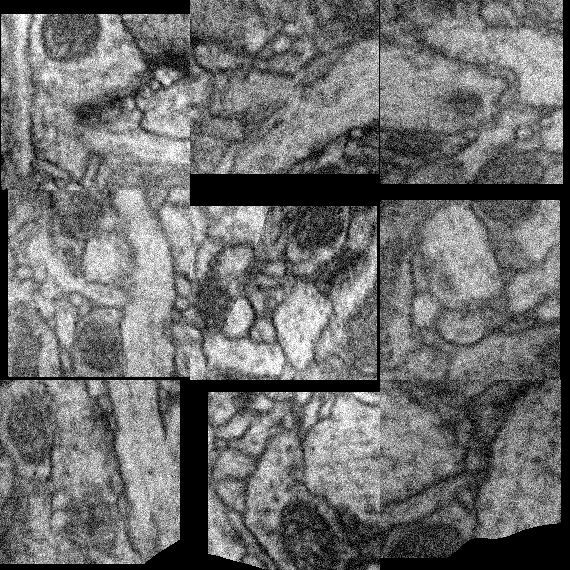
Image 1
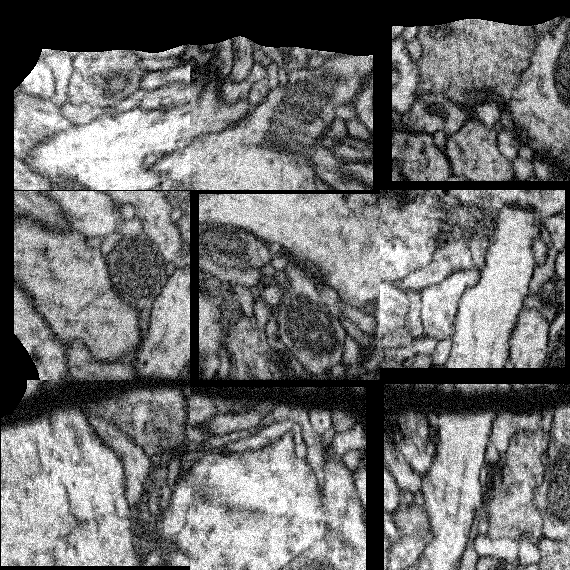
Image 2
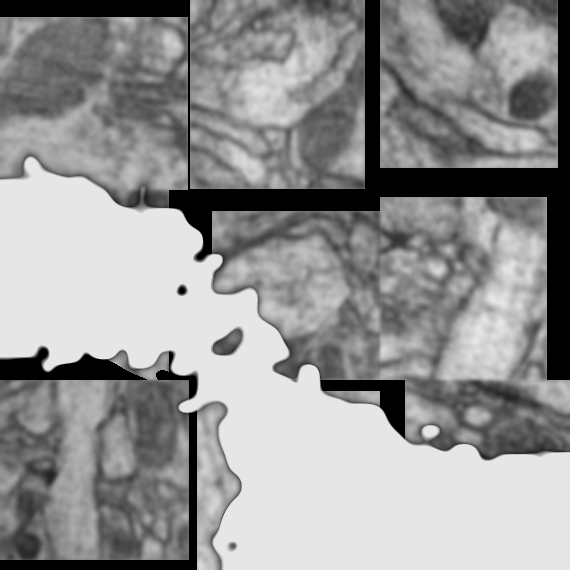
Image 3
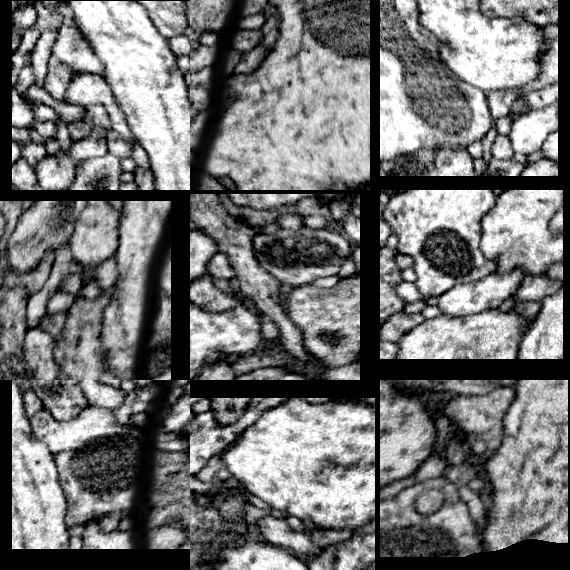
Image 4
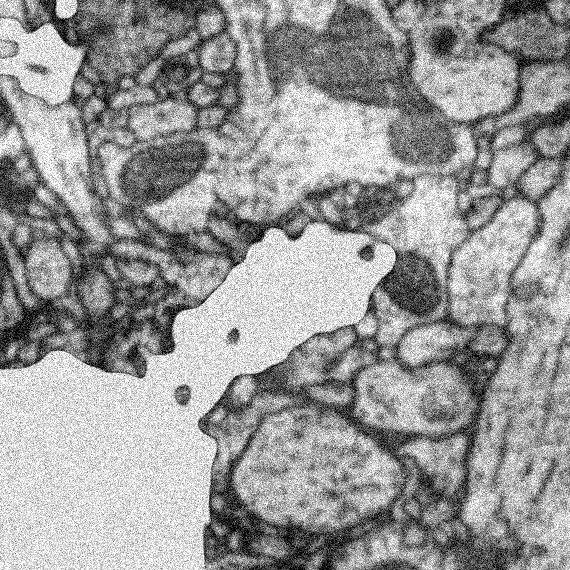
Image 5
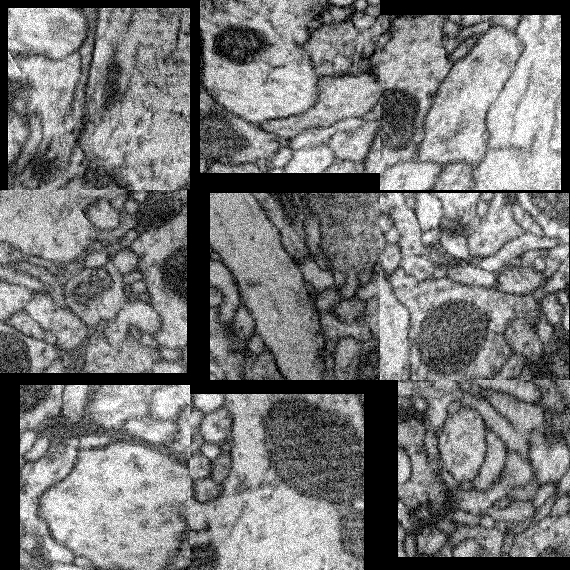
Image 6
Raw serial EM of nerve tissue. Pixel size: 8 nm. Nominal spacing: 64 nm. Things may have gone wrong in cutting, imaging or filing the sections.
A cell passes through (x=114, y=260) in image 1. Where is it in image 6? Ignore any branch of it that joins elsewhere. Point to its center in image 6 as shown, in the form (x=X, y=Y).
(x=462, y=442)

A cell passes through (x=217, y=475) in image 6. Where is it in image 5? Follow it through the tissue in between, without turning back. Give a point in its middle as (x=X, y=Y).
(x=230, y=97)

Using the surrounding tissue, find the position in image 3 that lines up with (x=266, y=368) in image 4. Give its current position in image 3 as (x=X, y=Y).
(x=329, y=219)

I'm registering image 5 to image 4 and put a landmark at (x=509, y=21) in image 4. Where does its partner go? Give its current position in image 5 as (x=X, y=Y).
(x=500, y=51)

